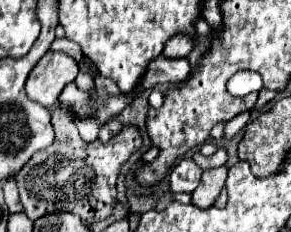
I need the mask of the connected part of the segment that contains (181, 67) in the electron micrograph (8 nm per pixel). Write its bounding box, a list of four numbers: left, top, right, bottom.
[146,55,190,89]

